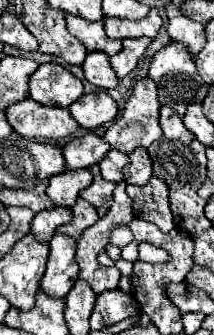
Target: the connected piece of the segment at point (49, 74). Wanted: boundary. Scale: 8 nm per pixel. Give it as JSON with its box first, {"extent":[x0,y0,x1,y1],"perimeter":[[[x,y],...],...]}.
{"extent":[30,62,82,108],"perimeter":[[[58,62],[40,64],[30,76],[30,98],[44,106],[68,108],[82,96],[82,82]]]}

